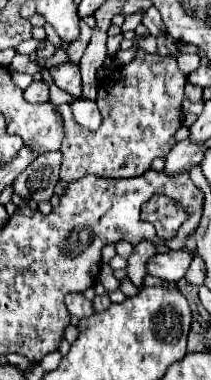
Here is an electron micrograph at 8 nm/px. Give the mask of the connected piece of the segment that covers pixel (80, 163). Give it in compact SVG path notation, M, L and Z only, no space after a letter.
M139 49L133 61L119 67L99 83L97 105L103 115L103 123L97 131L77 125L71 117L69 105L61 105L61 115L65 119L61 179L71 183L85 175L105 179L143 175L155 157L165 157L177 143L175 131L181 127L185 83L185 75L177 69L175 57L149 55Z

